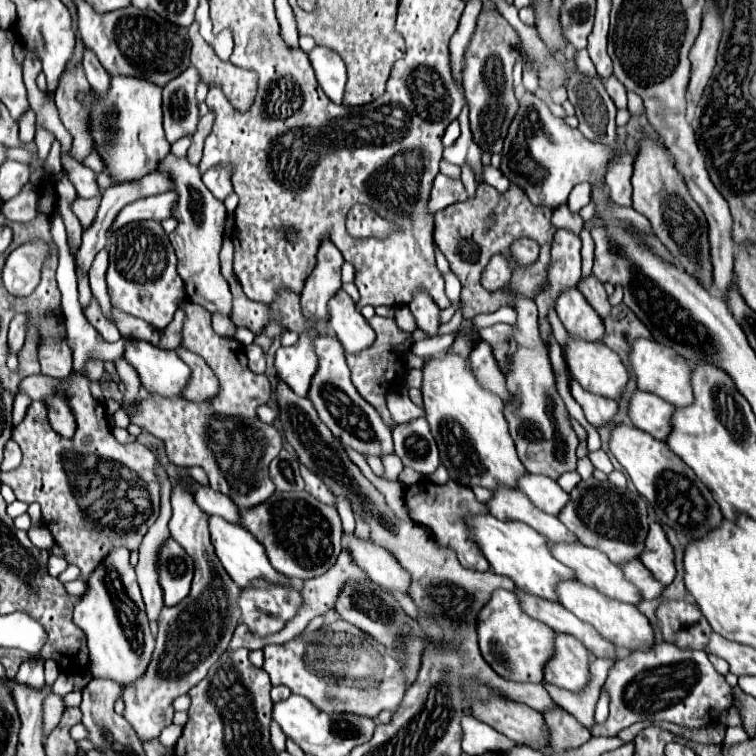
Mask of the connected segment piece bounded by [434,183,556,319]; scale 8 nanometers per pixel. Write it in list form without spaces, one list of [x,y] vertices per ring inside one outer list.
[[[480,183],[476,187],[476,197],[474,199],[468,199],[464,203],[452,203],[448,207],[444,207],[442,211],[436,213],[436,225],[434,225],[434,243],[436,247],[444,253],[444,257],[448,259],[450,263],[450,269],[452,273],[460,279],[462,283],[462,295],[460,295],[460,303],[462,303],[462,317],[464,319],[472,319],[474,315],[478,313],[494,313],[498,311],[500,307],[504,305],[510,305],[510,299],[512,295],[510,293],[490,293],[486,291],[482,285],[480,285],[480,273],[482,269],[486,267],[486,263],[490,261],[492,255],[496,253],[508,253],[510,245],[516,241],[516,239],[522,239],[522,237],[528,237],[528,239],[534,239],[538,245],[540,245],[540,259],[534,263],[534,265],[526,265],[526,267],[518,267],[514,271],[514,287],[516,291],[528,295],[528,297],[534,297],[534,287],[538,287],[538,283],[542,283],[542,279],[546,279],[546,259],[550,259],[550,243],[552,243],[552,237],[554,237],[554,231],[556,227],[552,225],[550,221],[552,217],[552,211],[546,211],[546,207],[534,207],[528,199],[526,199],[526,193],[518,187],[512,185],[510,189],[510,203],[502,203],[502,195],[498,195],[498,191],[494,191],[494,187],[486,185],[486,183]]]

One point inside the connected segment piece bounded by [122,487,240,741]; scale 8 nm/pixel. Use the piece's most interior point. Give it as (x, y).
(193, 634)

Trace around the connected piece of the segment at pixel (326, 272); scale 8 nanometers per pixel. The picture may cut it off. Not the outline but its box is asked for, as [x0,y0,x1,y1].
[302,241,344,327]

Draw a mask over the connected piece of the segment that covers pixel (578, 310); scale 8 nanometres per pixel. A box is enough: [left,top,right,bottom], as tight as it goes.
[556,287,602,341]

